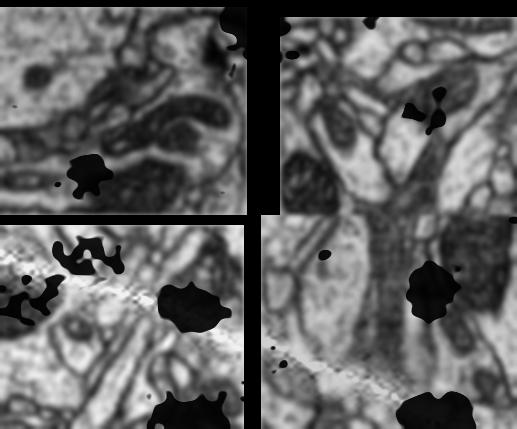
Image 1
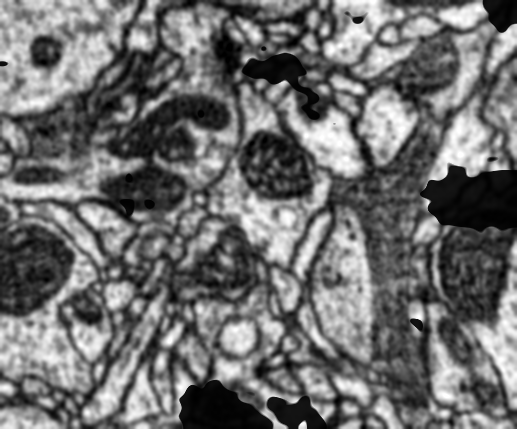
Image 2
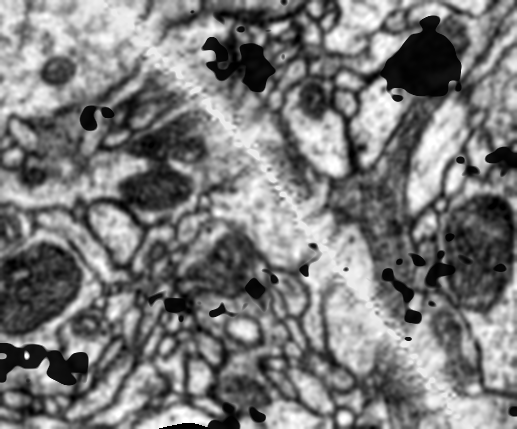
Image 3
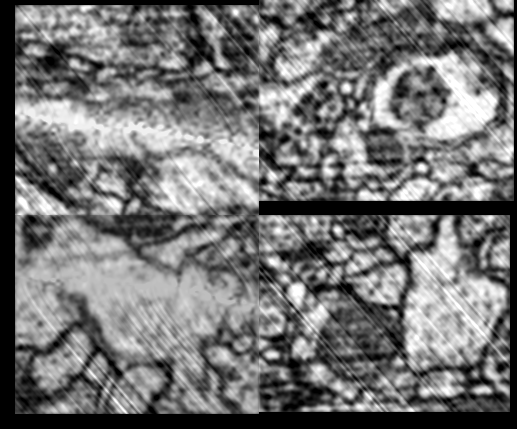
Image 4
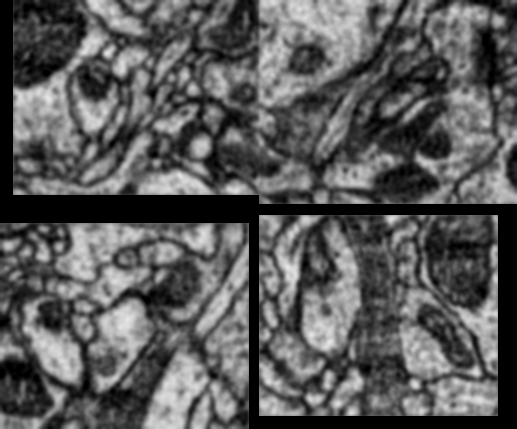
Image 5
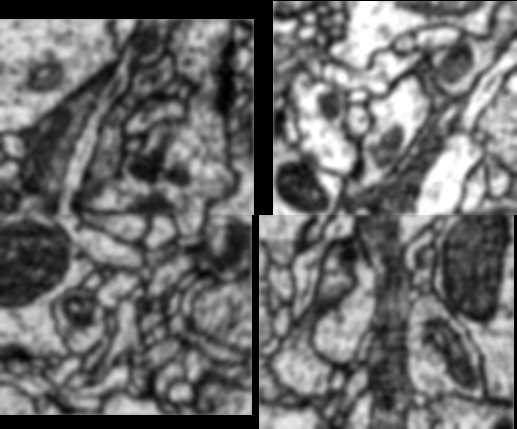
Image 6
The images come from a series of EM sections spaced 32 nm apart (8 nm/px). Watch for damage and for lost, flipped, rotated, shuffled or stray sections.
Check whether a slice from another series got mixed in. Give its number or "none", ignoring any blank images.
4

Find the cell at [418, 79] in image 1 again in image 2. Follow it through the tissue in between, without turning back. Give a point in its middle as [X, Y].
[380, 58]

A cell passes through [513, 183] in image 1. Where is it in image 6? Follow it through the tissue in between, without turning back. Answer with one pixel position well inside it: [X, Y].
[500, 179]

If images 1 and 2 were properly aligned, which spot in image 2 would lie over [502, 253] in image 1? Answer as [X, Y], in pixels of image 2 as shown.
[500, 257]

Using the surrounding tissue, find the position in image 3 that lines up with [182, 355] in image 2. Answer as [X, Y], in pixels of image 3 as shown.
[188, 340]

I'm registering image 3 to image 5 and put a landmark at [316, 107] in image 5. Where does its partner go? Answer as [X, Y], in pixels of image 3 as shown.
[73, 115]

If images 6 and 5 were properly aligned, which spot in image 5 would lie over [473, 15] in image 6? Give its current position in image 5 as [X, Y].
[191, 230]

